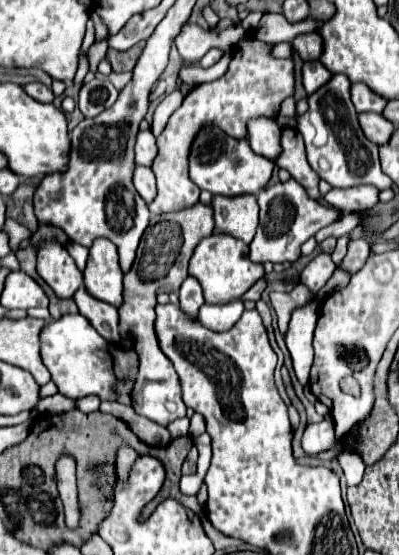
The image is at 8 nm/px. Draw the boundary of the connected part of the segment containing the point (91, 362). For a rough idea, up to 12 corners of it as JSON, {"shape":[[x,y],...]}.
{"shape":[[82,314],[42,328],[40,358],[72,400],[130,394],[134,350]]}

